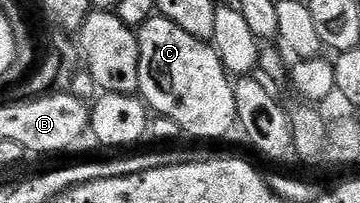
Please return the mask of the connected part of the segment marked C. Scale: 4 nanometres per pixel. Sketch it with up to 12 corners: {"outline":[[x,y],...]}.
{"outline":[[152,17],[137,31],[139,95],[186,136],[237,114],[206,40]]}

